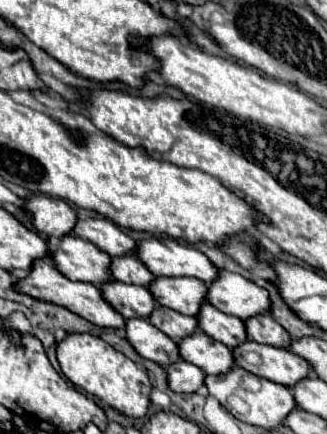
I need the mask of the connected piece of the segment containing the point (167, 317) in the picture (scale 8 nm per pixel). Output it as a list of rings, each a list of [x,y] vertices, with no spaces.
[[[155,306],[153,314],[149,316],[149,322],[173,340],[181,340],[197,330],[197,320],[193,316],[177,314],[175,310],[165,310],[165,306]]]

